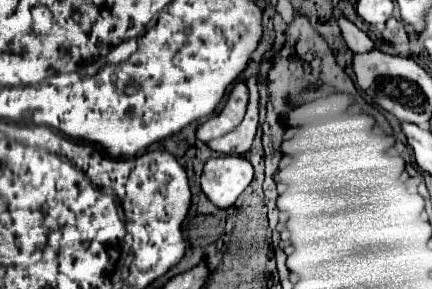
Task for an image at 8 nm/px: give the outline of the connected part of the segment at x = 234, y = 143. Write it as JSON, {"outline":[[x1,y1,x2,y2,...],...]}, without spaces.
{"outline":[[255,76,247,78,245,84,247,84,247,88,249,88,249,102,247,102,245,118,243,118,243,122,241,122,235,130,231,130,229,134,207,142,207,146,209,146,211,150,215,150,215,152,225,150,225,152,231,154,231,156,241,156,241,154,245,154,245,152,251,148,251,142,253,142,253,138,255,138,255,130,257,130,257,124,259,124,259,114,257,114,259,88,257,88,257,78,255,78]]}

